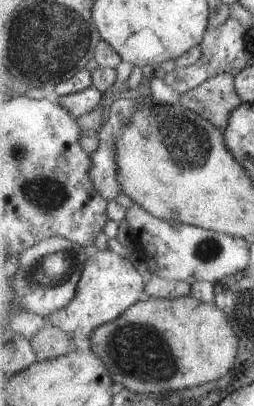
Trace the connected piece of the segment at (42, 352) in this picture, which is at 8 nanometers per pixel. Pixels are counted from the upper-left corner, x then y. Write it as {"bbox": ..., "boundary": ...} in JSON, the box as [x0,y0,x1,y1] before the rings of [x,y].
{"bbox":[31,322,77,361],"boundary":[[[48,322],[31,337],[31,342],[39,361],[56,359],[77,350],[77,342],[68,332]]]}

